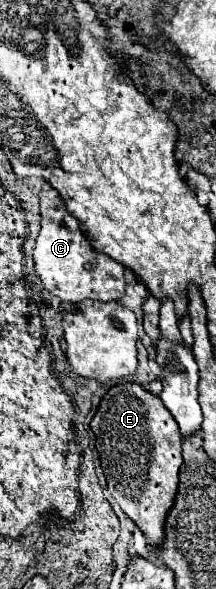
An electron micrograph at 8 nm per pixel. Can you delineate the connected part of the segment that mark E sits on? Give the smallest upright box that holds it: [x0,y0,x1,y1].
[90,383,182,549]

